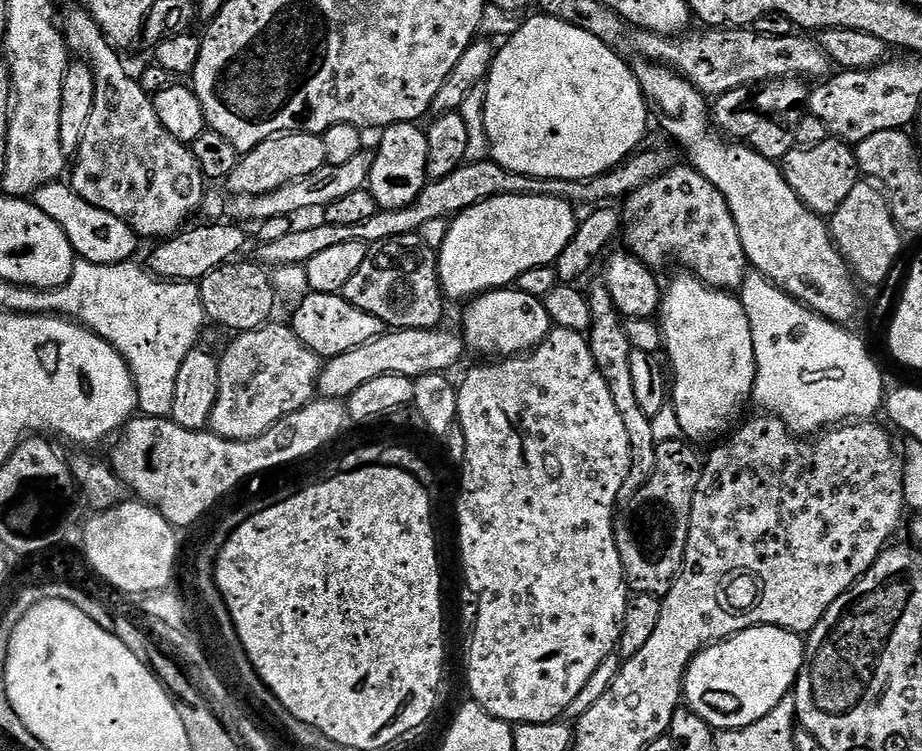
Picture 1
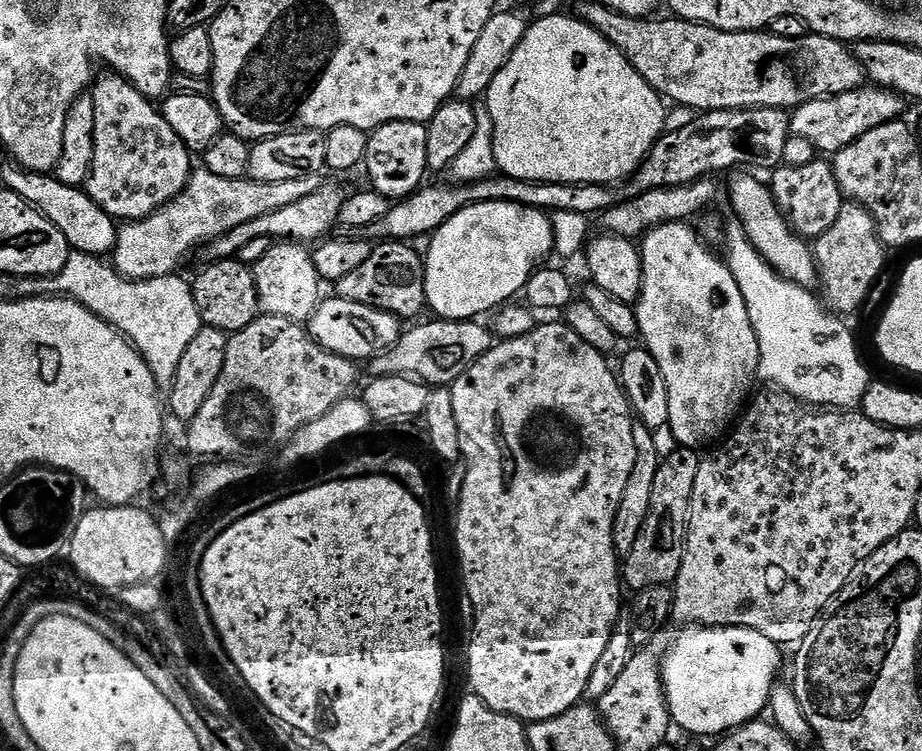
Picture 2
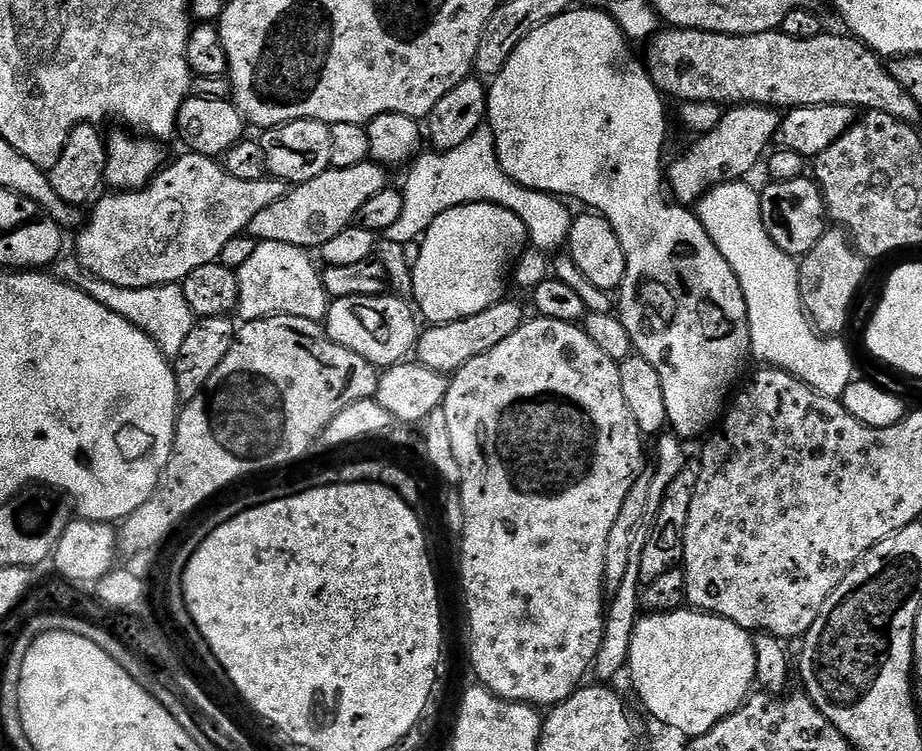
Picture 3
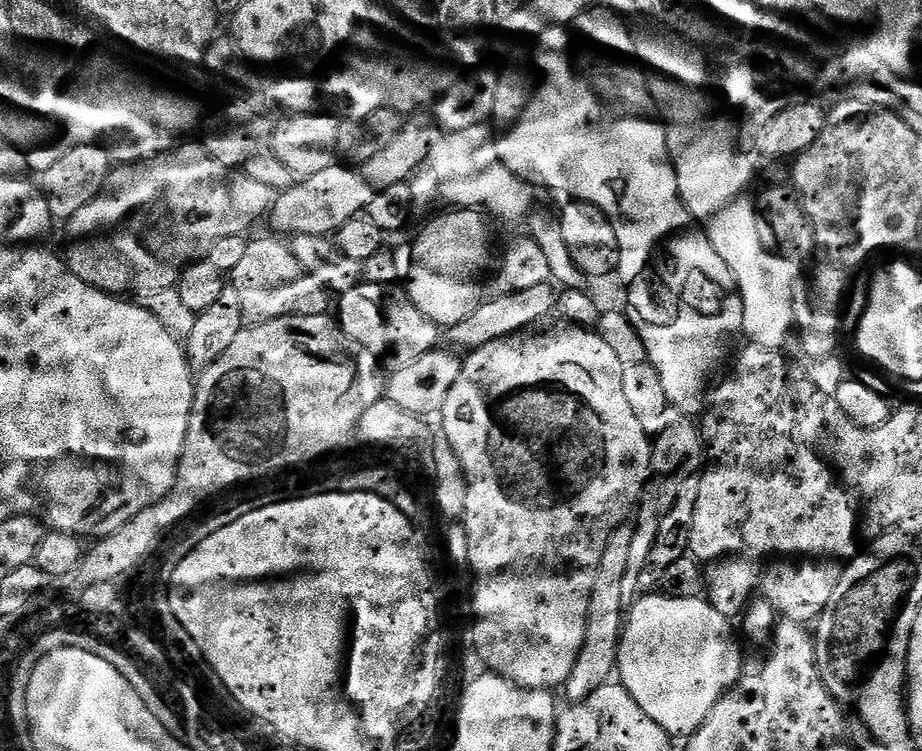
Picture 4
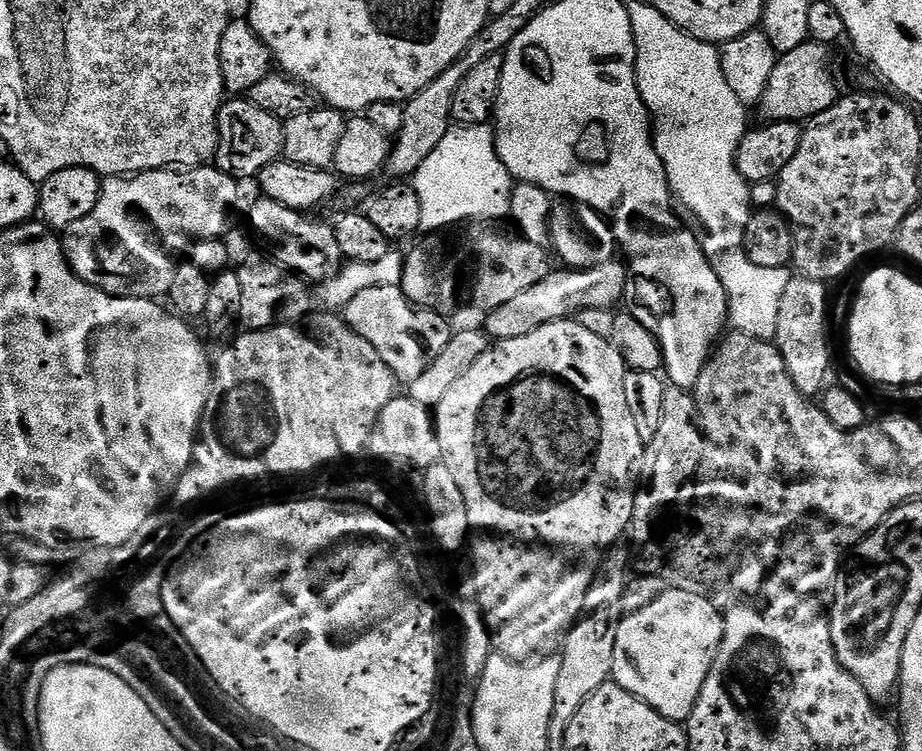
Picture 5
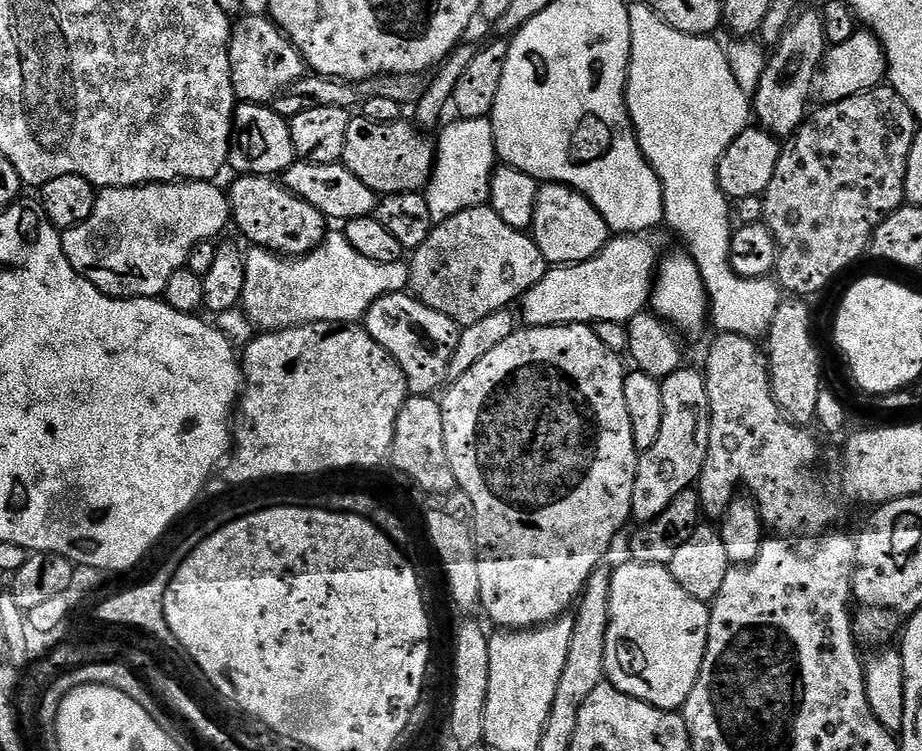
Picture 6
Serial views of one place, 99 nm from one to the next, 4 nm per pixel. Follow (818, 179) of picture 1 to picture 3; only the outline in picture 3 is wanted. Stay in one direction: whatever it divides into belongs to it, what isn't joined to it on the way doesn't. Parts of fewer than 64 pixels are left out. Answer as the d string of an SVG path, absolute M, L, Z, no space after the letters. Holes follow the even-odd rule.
M807 175L790 178L790 182L772 180L760 192L760 213L766 234L787 256L802 258L824 237L830 227L830 209L815 179Z

